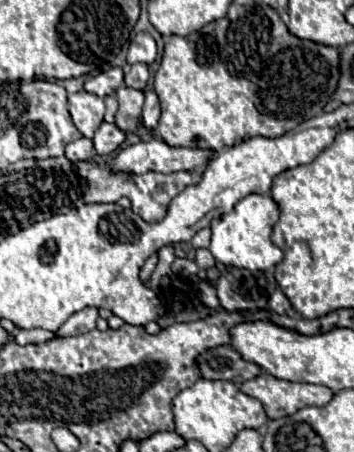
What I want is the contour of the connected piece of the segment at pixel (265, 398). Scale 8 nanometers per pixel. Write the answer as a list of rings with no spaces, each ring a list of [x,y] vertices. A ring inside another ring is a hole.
[[[260,373],[258,377],[244,381],[240,389],[256,397],[270,419],[294,415],[298,409],[316,405],[322,407],[332,399],[332,391],[324,385],[310,385],[310,383],[292,383],[272,377],[270,373]]]

